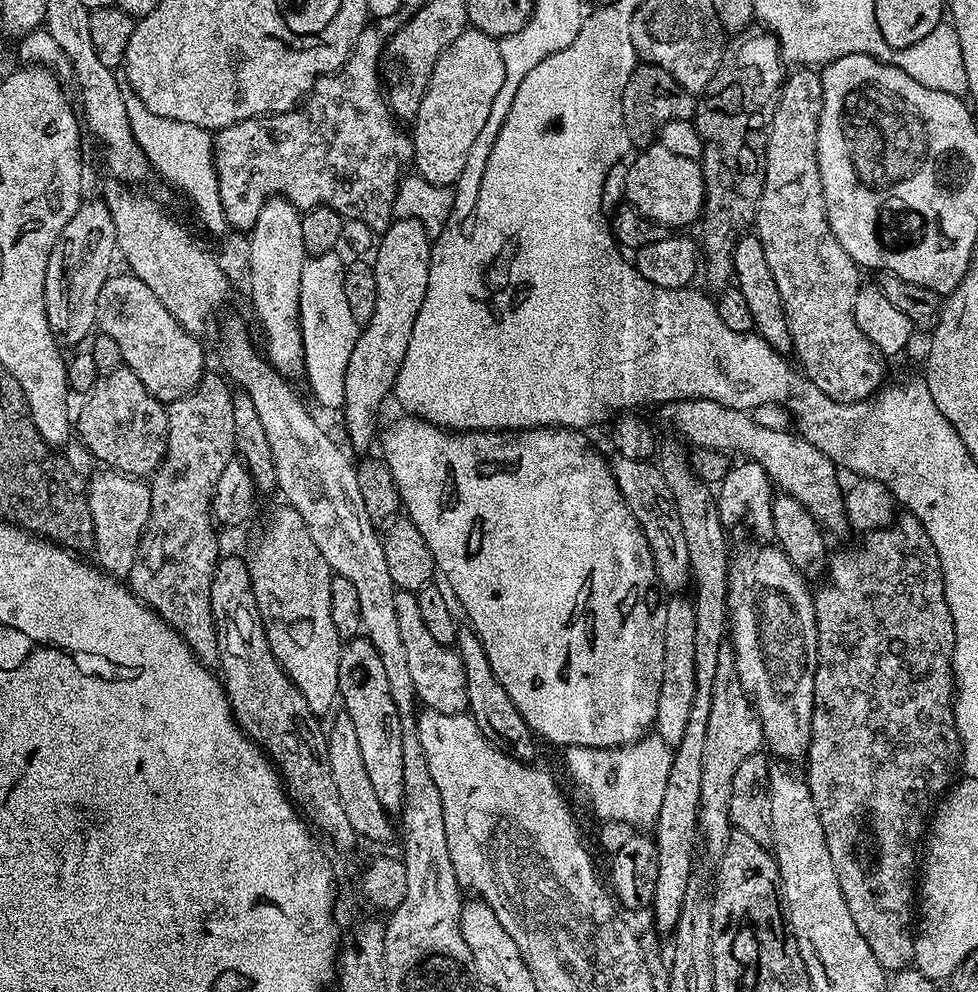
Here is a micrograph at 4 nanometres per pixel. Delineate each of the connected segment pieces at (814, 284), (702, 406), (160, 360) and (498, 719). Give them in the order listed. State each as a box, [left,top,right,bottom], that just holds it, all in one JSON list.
[[754,66,886,404],[667,400,850,533],[96,274,206,402],[454,627,537,761]]

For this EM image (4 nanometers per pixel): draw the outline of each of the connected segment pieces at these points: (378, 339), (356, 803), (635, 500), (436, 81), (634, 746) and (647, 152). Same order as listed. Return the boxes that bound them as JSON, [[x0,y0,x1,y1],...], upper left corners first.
[[342,219,432,453],[327,710,392,840],[611,455,693,594],[410,30,504,185],[563,734,673,826],[624,142,704,230]]

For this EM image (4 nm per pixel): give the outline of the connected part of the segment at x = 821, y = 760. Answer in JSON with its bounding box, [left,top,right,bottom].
[806,514,962,974]

